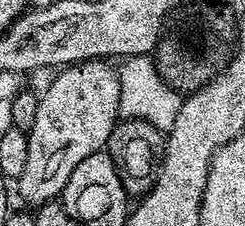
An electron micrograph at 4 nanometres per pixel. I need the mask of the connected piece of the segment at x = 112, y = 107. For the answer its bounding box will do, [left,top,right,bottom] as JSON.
[16,59,120,205]

